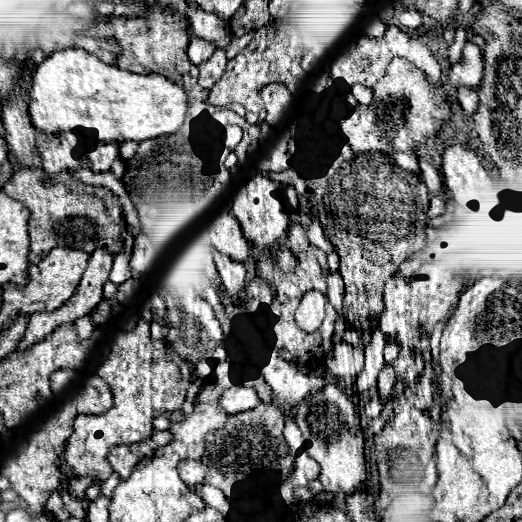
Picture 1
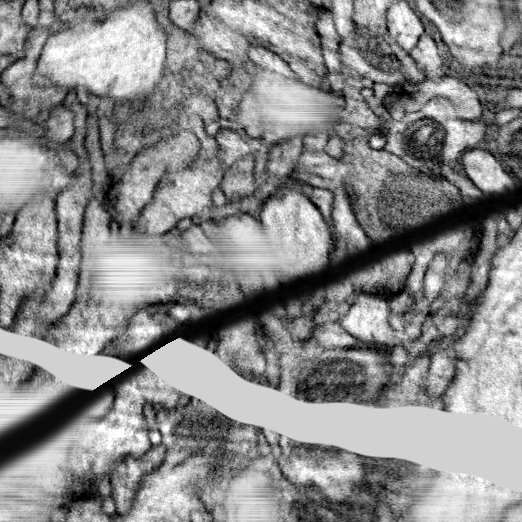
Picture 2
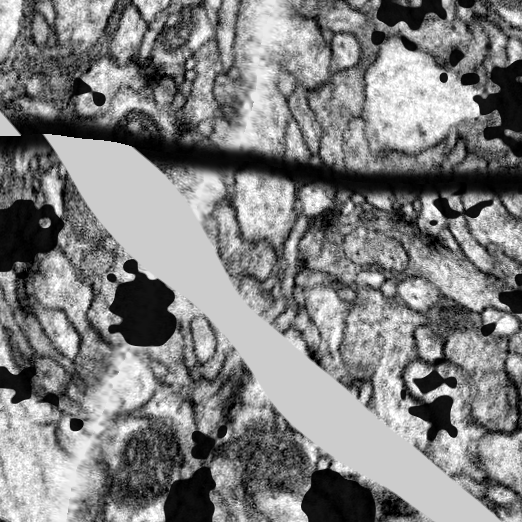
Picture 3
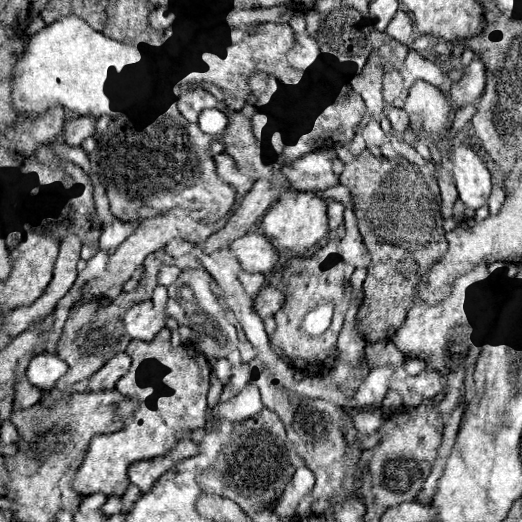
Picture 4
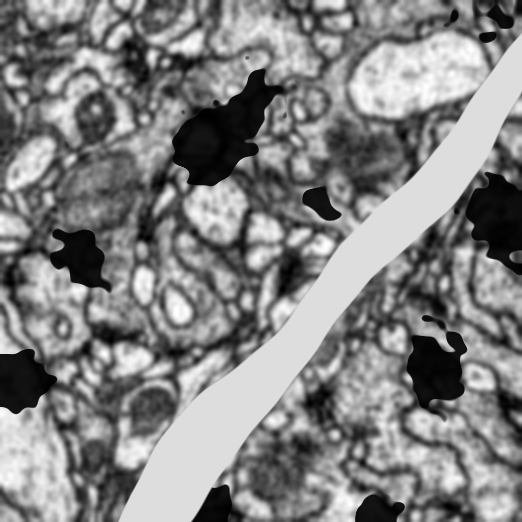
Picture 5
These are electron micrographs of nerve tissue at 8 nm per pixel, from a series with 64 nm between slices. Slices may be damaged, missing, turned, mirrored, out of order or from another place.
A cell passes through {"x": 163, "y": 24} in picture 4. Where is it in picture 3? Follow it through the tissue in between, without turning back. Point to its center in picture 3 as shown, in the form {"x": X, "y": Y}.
{"x": 335, "y": 14}

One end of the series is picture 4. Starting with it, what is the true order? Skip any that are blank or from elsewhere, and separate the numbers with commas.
4, 1, 5, 2, 3

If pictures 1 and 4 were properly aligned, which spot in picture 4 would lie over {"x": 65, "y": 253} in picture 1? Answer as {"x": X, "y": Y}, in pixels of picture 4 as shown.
{"x": 38, "y": 235}

